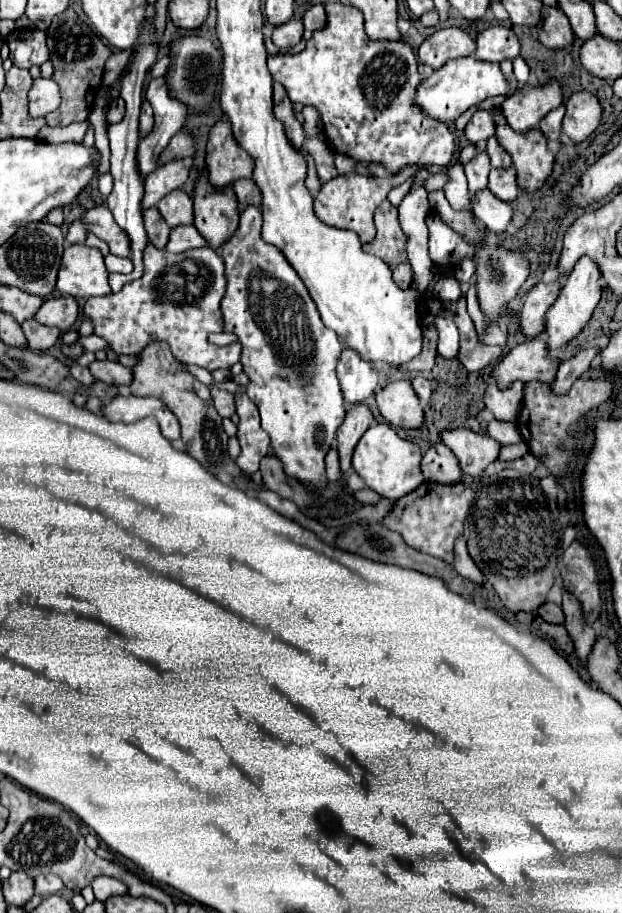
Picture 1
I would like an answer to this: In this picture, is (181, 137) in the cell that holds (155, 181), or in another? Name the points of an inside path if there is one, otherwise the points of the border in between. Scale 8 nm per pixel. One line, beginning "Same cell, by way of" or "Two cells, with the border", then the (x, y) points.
Two cells, with the border (159, 166), (163, 166), (168, 162), (172, 162), (172, 160), (181, 160), (187, 159), (187, 157), (192, 157)

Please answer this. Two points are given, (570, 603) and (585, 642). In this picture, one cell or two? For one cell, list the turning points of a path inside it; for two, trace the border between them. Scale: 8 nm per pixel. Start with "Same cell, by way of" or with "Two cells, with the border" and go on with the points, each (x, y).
Same cell, by way of (583, 640)

